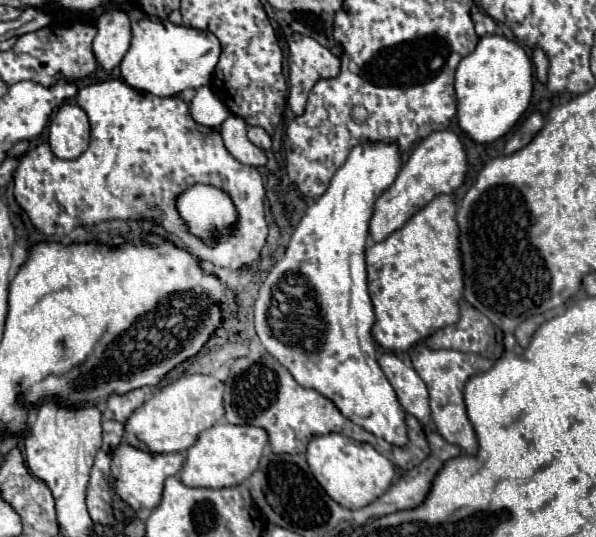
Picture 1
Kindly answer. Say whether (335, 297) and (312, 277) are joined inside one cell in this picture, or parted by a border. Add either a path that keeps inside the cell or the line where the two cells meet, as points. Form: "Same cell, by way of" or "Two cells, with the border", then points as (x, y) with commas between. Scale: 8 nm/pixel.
Same cell, by way of (322, 289)

